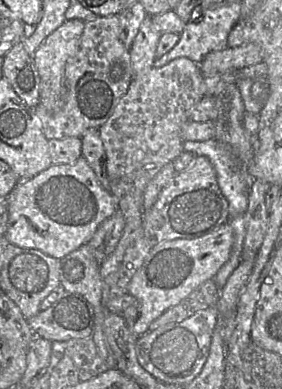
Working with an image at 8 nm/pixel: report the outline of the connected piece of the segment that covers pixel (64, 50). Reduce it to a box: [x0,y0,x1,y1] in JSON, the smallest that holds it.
[33,19,84,112]

